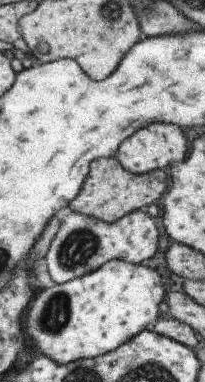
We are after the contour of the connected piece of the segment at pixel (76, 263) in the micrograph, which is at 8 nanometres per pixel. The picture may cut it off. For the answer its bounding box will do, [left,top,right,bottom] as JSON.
[44,210,157,285]

